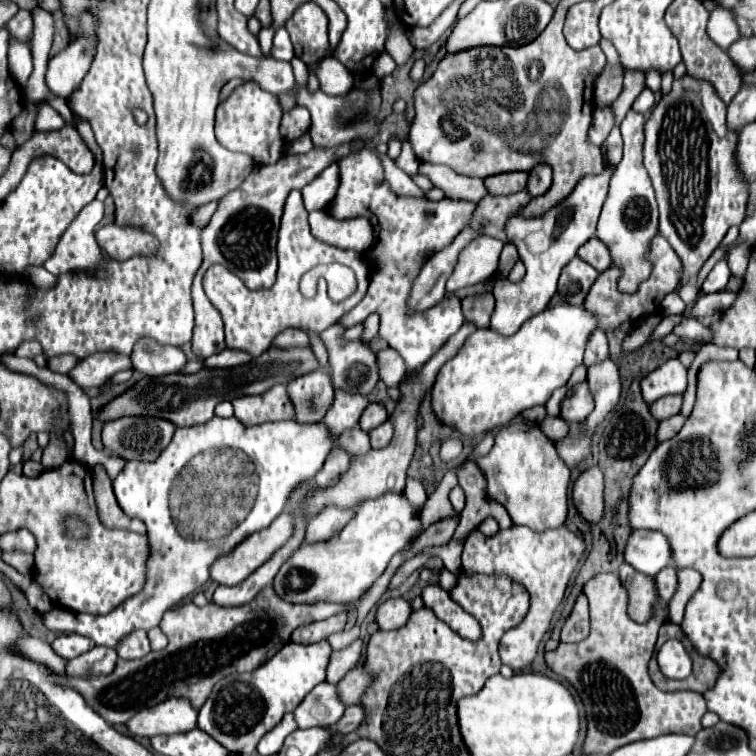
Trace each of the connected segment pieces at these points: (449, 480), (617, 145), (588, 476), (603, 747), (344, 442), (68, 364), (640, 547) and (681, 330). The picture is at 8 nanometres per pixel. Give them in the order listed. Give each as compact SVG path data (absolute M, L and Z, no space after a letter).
M450 469L444 479L440 481L440 485L436 487L436 491L428 497L428 501L424 503L424 511L422 511L422 521L424 521L424 529L428 525L432 525L434 521L442 519L442 517L454 517L456 511L450 507L448 503L448 491L456 485L456 475L454 471Z
M613 127L609 136L601 146L604 160L616 167L623 156L623 139L619 127Z
M590 467L574 483L572 501L588 523L598 523L604 517L604 475L600 467Z
M600 573L584 585L584 595L578 595L576 605L562 627L560 641L564 643L560 643L556 651L546 653L548 667L566 677L584 701L588 717L584 753L610 755L618 747L640 739L650 739L662 733L696 735L702 729L700 721L708 709L700 693L664 693L650 679L648 661L654 653L662 623L664 615L660 613L644 625L628 617L628 591L624 591L616 573Z
M360 427L348 429L340 435L340 447L344 447L348 451L348 455L356 457L356 455L366 455L370 451L370 439L368 433L362 431Z
M60 355L60 357L48 359L48 369L52 369L52 371L72 371L76 363L78 363L78 359L74 355Z
M636 529L628 539L624 559L636 571L656 577L664 567L672 565L672 547L660 531Z
M684 319L680 325L674 327L674 333L676 333L678 337L684 337L684 339L712 341L712 331L710 331L710 327L702 325L702 323L696 321L696 319Z

